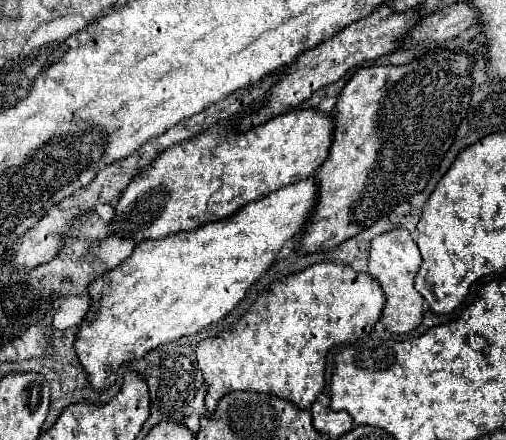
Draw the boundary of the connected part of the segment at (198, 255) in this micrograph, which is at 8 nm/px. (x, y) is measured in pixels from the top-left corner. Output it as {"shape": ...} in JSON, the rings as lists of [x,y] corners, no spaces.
{"shape":[[[308,177],[300,183],[274,191],[264,199],[252,201],[250,205],[242,207],[240,211],[222,221],[206,223],[194,233],[184,231],[156,241],[142,241],[124,263],[98,277],[88,289],[92,297],[92,307],[82,319],[74,343],[78,359],[84,371],[88,373],[92,387],[110,387],[116,381],[116,373],[122,363],[140,359],[144,353],[156,349],[162,343],[176,341],[184,335],[202,333],[204,329],[210,329],[210,325],[222,321],[244,301],[250,287],[260,281],[262,275],[270,269],[282,245],[302,233],[308,217],[316,207],[316,201],[318,183],[314,181],[314,177]]]}

